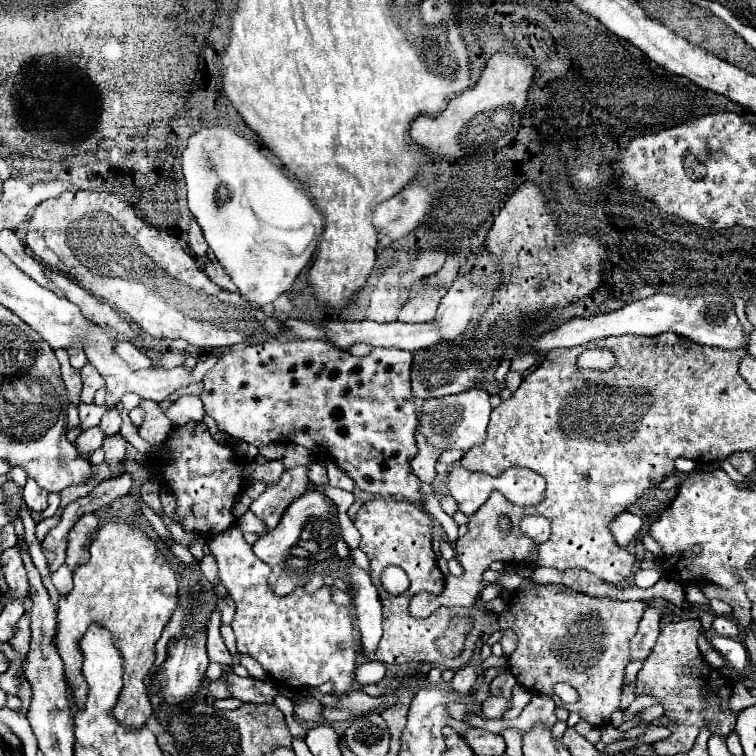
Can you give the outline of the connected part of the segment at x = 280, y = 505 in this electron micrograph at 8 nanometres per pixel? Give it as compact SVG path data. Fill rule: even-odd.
M298 466L294 470L288 470L282 474L280 482L274 488L266 488L266 492L252 502L250 510L266 522L268 530L274 530L274 526L282 518L282 510L294 502L294 498L300 498L306 492L308 484L308 468Z

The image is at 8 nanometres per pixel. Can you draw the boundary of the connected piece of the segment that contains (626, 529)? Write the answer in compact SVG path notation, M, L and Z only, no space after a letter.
M622 512L618 514L618 518L614 518L614 522L610 522L610 532L614 534L614 540L626 548L630 544L630 540L636 536L636 532L642 526L642 518L634 516L630 512Z

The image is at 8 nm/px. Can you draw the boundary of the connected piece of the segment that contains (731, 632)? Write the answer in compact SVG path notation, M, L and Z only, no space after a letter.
M718 616L712 626L714 626L714 632L720 634L720 636L728 636L728 638L738 638L740 636L740 630L738 630L736 622L726 618L726 616Z

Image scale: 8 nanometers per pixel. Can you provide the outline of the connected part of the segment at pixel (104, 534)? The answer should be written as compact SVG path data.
M106 522L96 530L96 540L90 546L90 558L86 564L76 568L74 572L74 588L70 594L60 596L58 600L58 634L54 644L58 646L58 654L62 656L64 670L66 670L66 682L70 682L70 694L78 706L86 702L86 680L82 678L82 650L78 650L78 642L82 640L82 634L88 630L90 624L102 624L112 634L114 646L118 648L122 660L124 660L124 686L118 696L118 702L114 706L114 718L130 728L142 728L150 714L152 706L148 700L148 690L144 684L144 678L148 676L154 660L156 660L156 642L162 636L164 626L174 614L174 608L178 606L178 584L176 576L164 558L164 554L154 546L154 542L140 530L130 524L116 524L116 522Z

